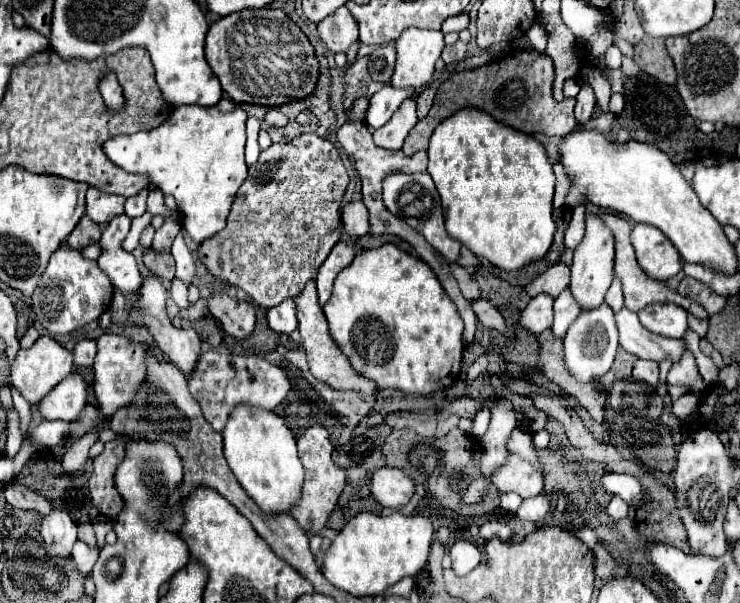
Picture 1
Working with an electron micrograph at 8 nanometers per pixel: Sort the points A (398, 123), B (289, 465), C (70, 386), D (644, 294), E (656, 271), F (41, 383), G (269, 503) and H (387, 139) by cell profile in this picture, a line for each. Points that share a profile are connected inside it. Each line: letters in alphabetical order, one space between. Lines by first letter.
A H
B G
C
D
E
F

